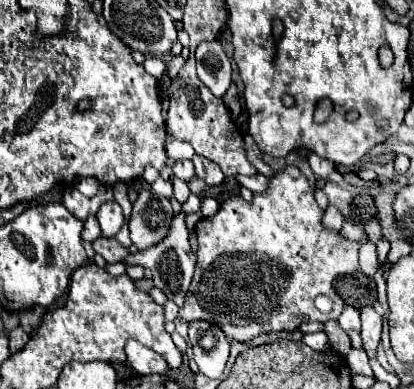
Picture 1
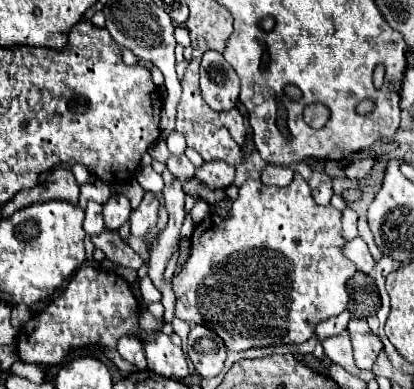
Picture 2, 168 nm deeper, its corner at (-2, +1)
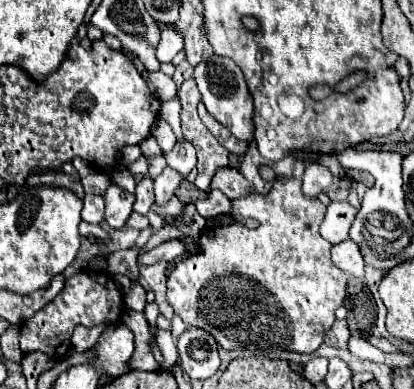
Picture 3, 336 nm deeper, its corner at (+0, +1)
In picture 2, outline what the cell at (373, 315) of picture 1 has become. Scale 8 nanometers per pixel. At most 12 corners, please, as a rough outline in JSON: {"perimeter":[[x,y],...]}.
{"perimeter":[[354,334],[354,364],[370,370],[382,342],[376,334]]}

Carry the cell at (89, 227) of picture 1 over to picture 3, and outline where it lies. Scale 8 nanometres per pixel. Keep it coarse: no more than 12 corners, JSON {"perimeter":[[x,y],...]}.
{"perimeter":[[84,196],[82,220],[104,220],[102,196]]}

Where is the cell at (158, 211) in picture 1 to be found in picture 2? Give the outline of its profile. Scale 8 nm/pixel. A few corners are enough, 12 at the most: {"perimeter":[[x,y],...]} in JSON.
{"perimeter":[[152,192],[130,214],[132,236],[144,234],[156,224],[160,200]]}

